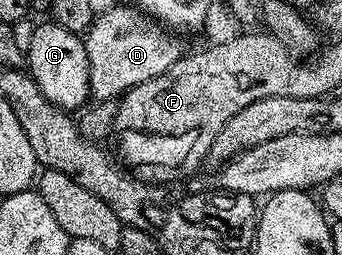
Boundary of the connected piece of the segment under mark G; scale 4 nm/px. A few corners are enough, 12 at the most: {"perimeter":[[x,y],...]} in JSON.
{"perimeter":[[34,24],[27,72],[66,111],[90,100],[84,40]]}

